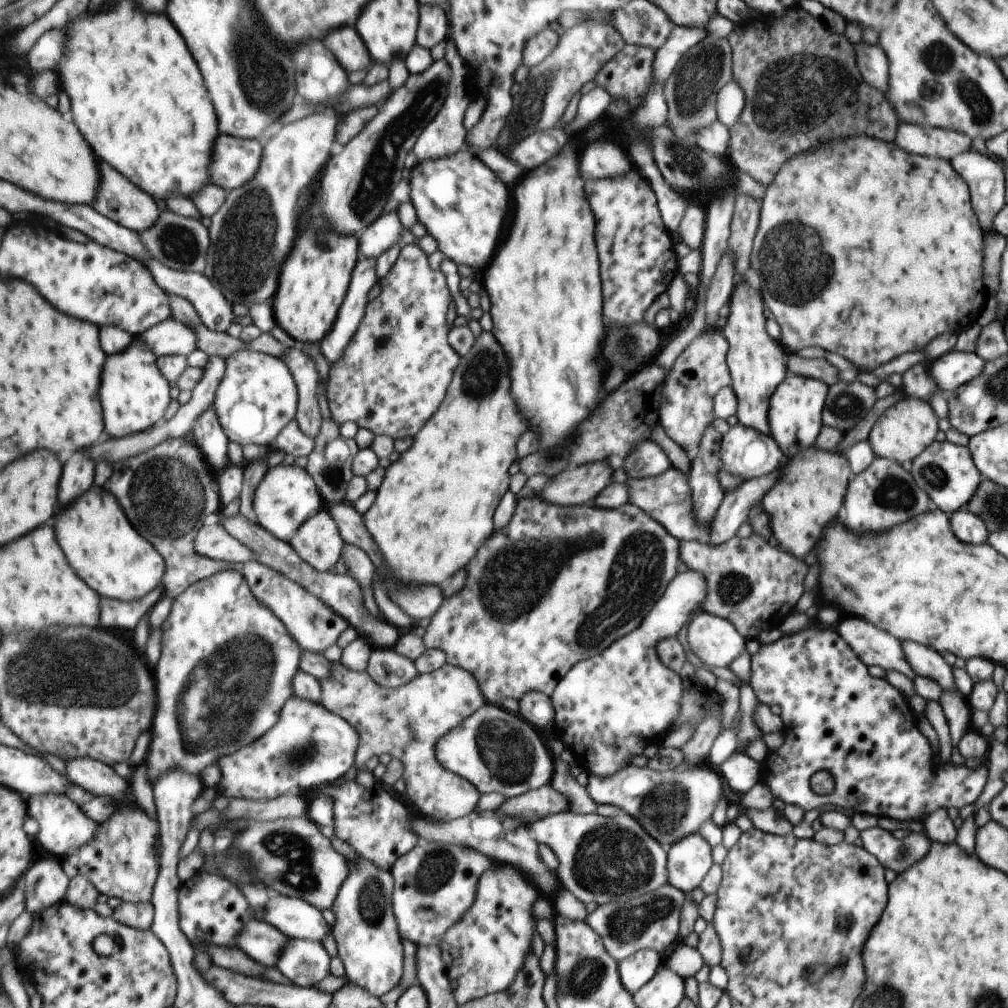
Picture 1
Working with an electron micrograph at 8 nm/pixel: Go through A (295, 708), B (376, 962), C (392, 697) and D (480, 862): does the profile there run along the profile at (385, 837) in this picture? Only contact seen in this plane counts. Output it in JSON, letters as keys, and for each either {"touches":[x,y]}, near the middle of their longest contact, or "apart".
{"A":{"touches":[320,787]},"B":{"touches":[372,862]},"C":{"touches":[362,786]},"D":{"touches":[403,853]}}

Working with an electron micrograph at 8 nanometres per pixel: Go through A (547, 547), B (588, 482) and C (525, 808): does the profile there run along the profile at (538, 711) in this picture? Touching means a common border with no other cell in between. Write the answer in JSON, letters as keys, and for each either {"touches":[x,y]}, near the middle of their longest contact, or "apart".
{"A":{"touches":[534,690]},"B":"apart","C":"apart"}

